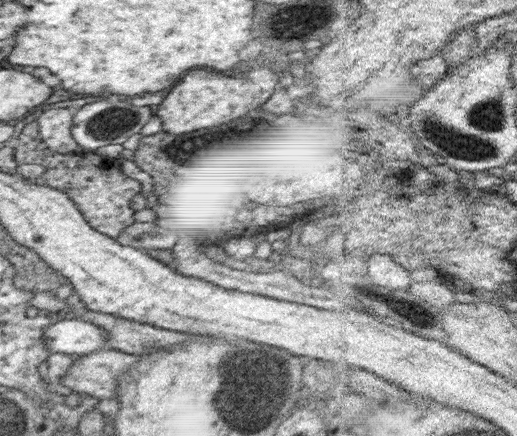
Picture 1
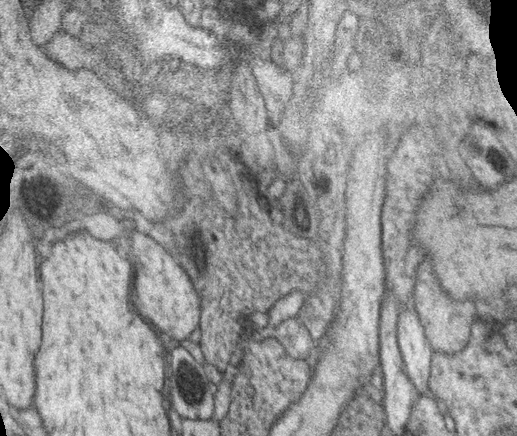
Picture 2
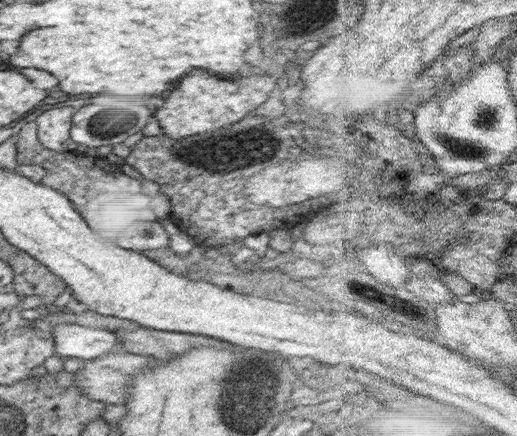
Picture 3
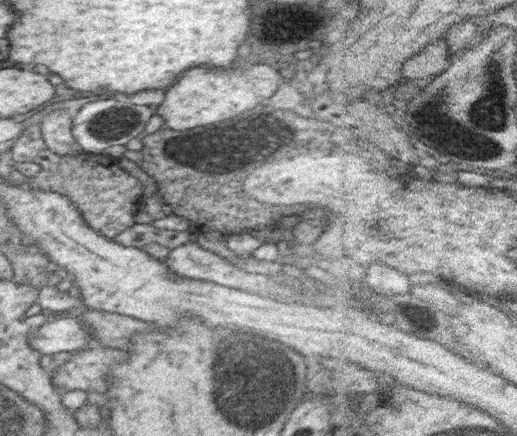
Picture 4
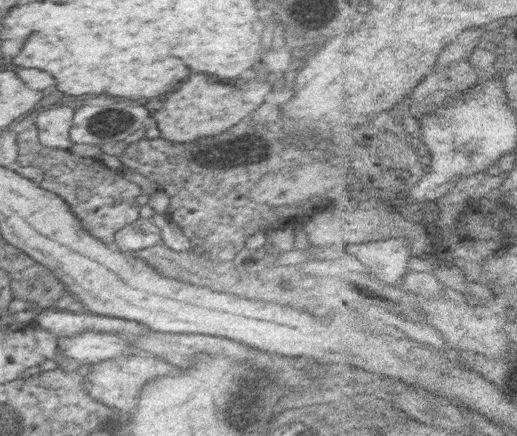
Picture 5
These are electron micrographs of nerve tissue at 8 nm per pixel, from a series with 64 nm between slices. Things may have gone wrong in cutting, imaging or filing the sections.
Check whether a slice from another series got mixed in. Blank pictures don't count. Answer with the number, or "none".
none

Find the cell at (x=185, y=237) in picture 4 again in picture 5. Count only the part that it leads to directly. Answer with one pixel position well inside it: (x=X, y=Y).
(x=142, y=234)

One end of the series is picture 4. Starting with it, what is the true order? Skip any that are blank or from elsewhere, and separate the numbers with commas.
4, 1, 3, 5, 2

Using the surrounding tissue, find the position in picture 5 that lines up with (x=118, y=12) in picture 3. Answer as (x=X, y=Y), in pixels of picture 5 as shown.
(x=118, y=12)

